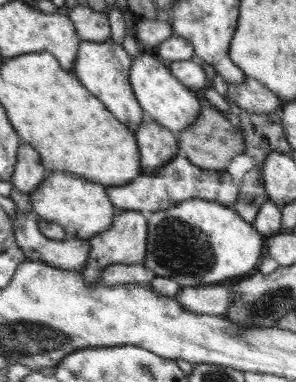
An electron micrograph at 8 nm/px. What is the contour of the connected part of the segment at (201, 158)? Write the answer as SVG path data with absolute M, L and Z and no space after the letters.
M201 107L200 115L193 124L177 135L180 154L187 157L193 164L207 170L223 170L229 166L229 161L244 151L244 136L231 118L215 109Z

